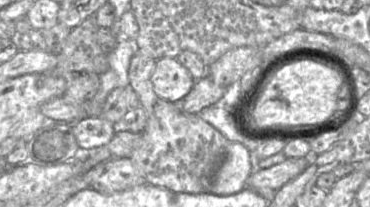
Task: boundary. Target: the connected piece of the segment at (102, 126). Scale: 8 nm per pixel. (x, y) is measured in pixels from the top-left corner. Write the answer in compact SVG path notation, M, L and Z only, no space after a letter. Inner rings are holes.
M85 117L71 126L82 152L109 143L119 128L118 125L102 117Z

